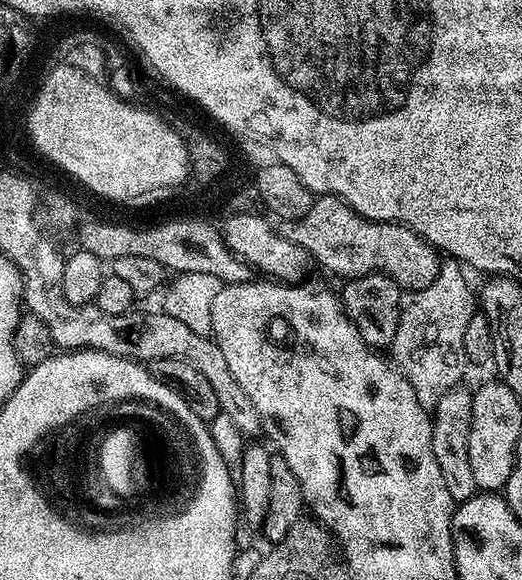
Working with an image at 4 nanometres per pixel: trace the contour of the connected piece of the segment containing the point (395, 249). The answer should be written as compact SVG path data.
M320 194L315 197L314 204L308 214L301 219L278 220L274 226L280 238L285 238L294 245L300 245L307 255L314 259L330 273L340 276L342 280L367 276L368 273L383 273L393 279L403 291L411 292L430 286L442 265L440 254L436 248L411 228L402 224L381 223L378 220L363 218L358 212L343 202L338 196Z

